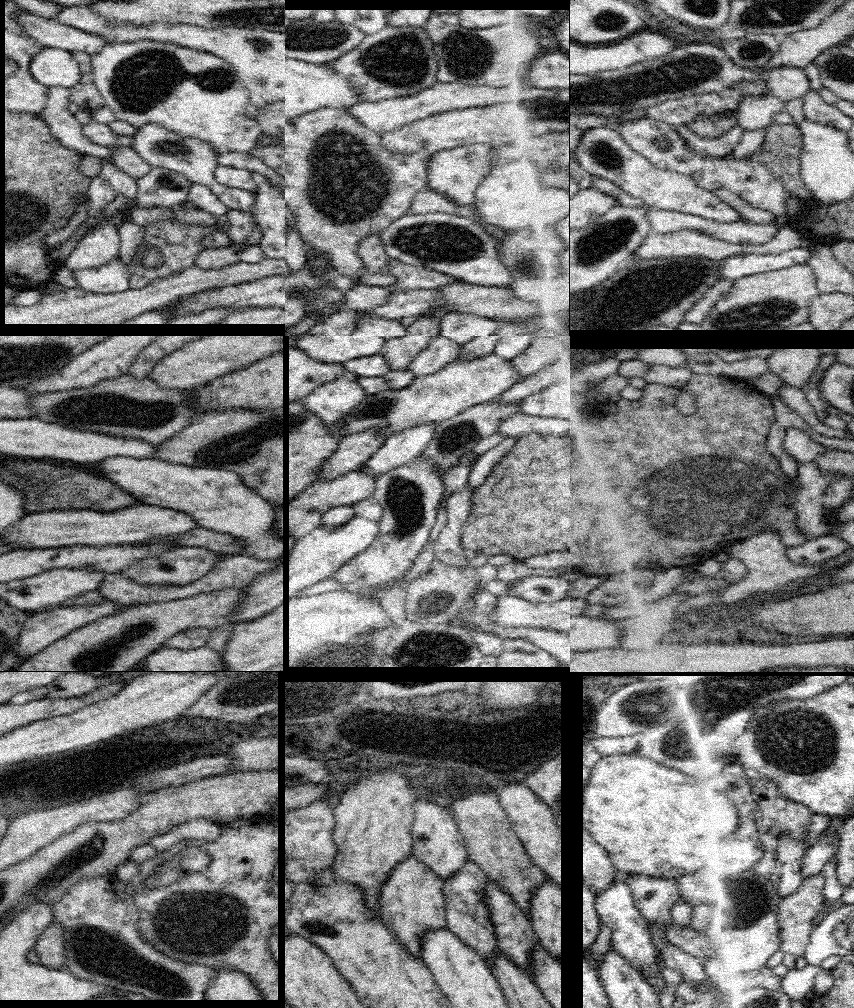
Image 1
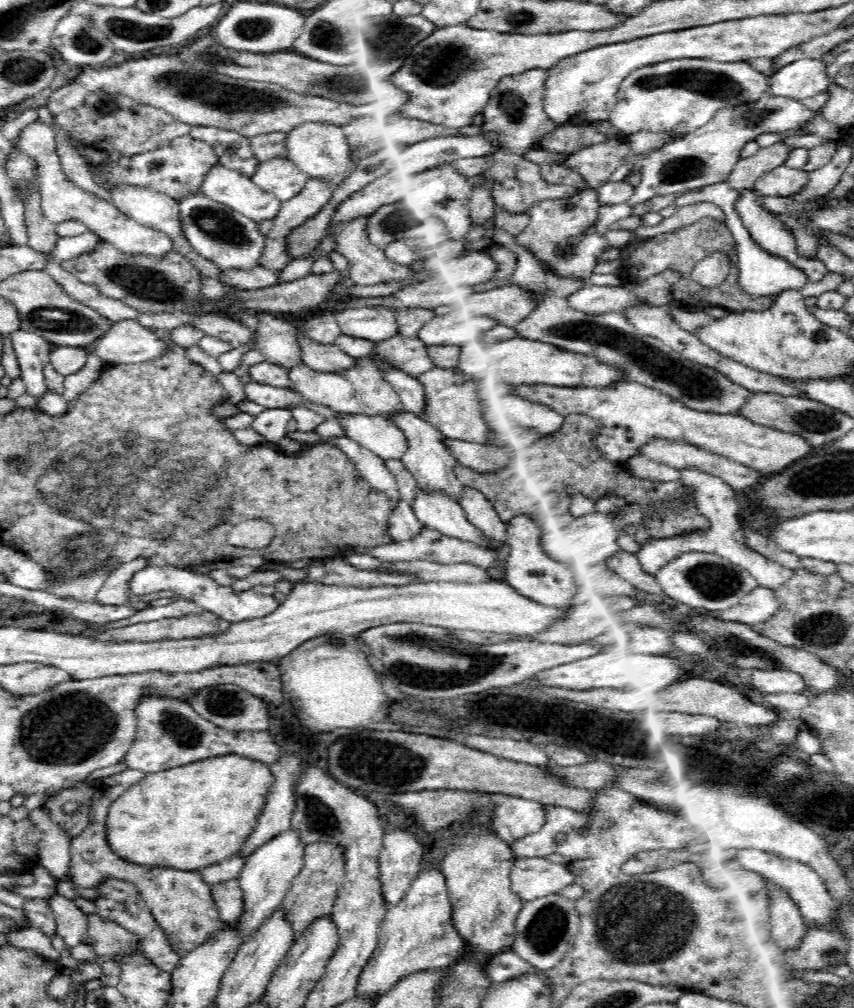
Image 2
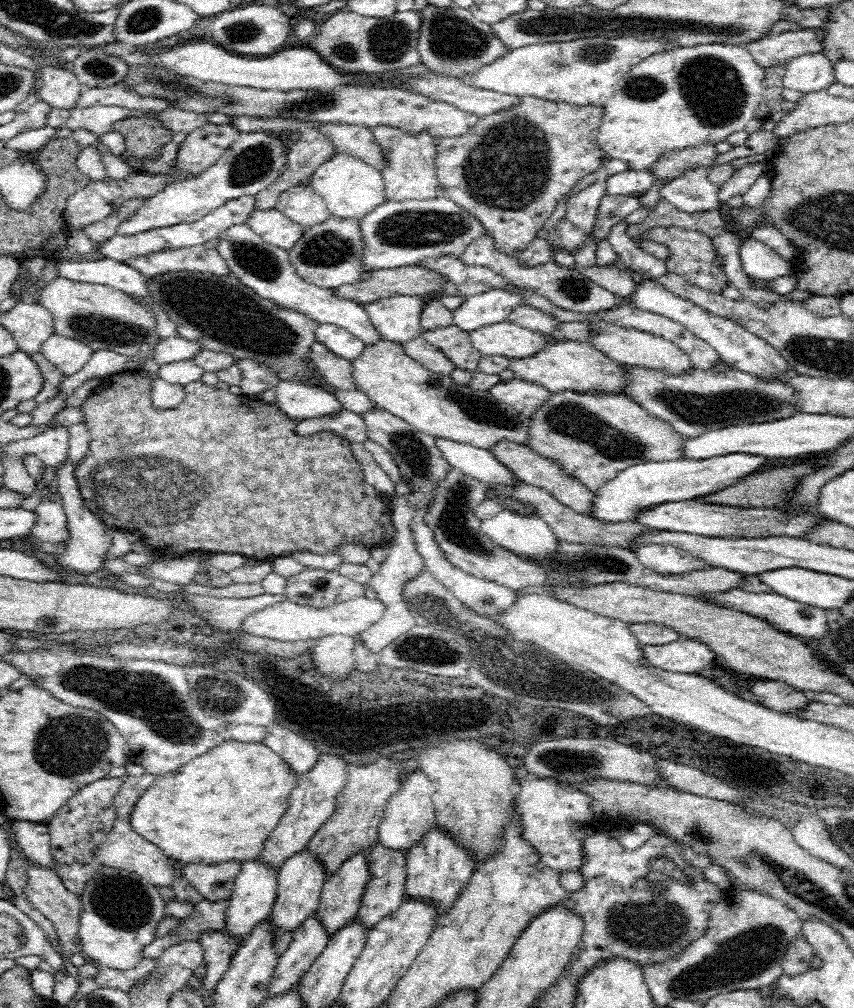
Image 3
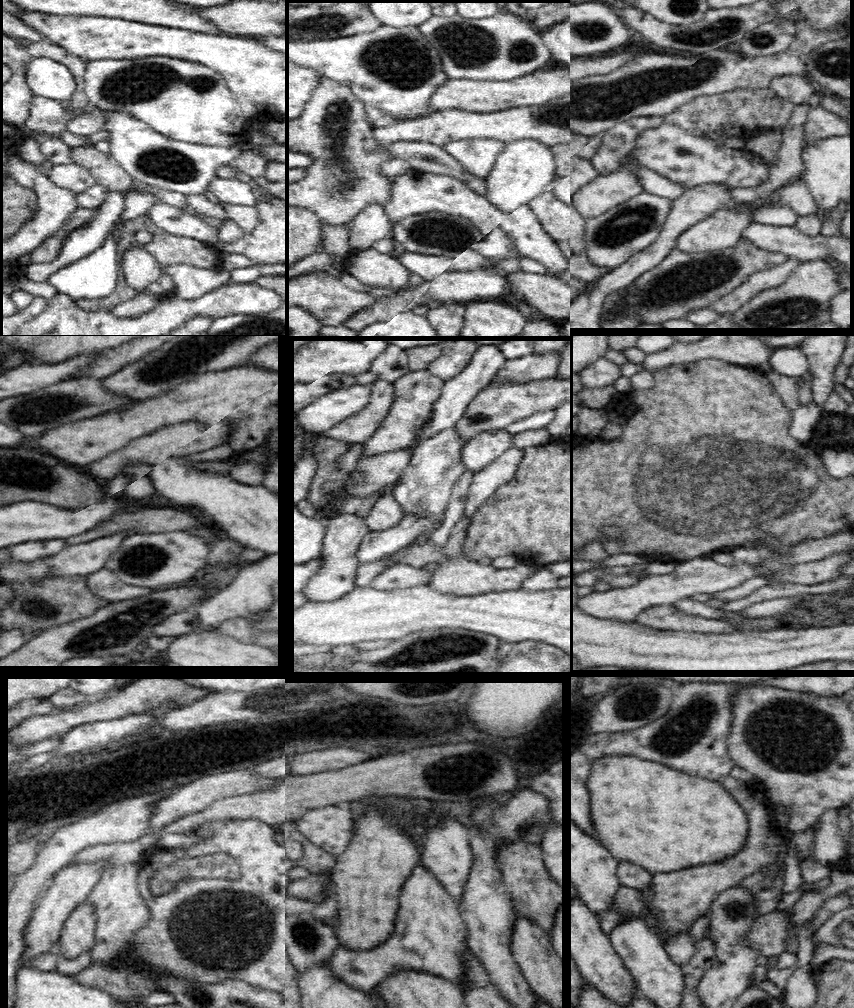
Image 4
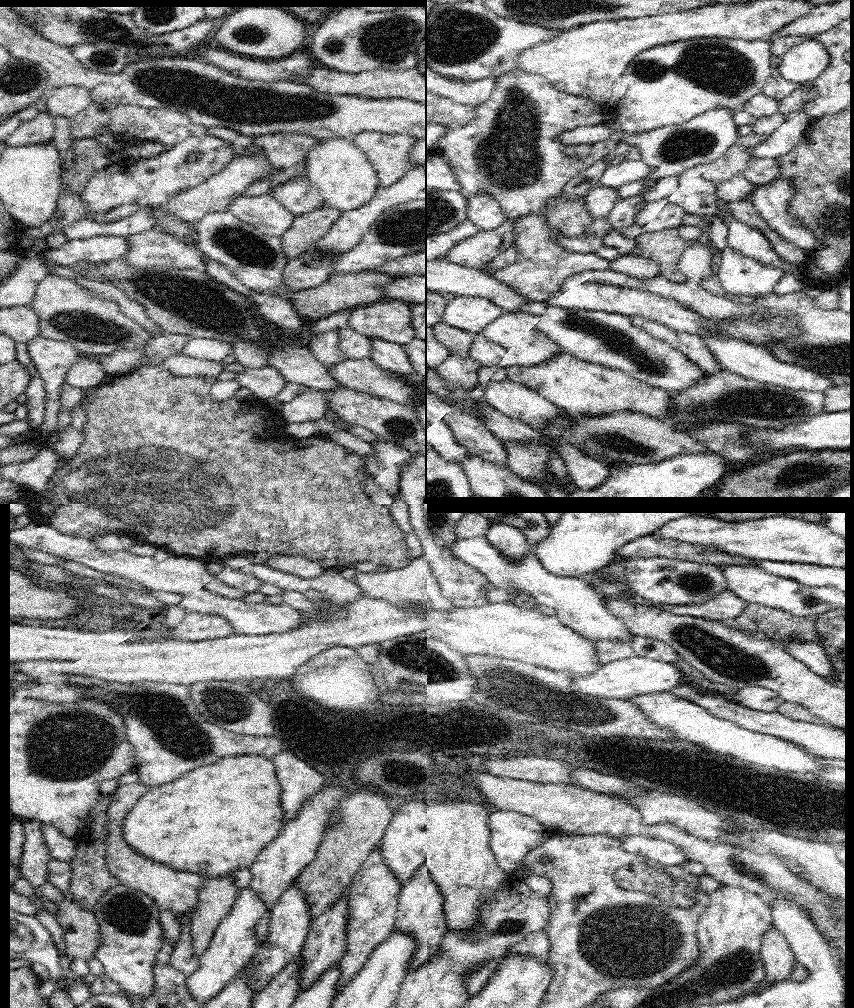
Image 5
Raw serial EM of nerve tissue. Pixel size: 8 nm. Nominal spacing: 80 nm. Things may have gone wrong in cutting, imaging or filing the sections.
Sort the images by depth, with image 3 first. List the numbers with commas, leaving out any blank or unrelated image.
3, 1, 5, 4, 2

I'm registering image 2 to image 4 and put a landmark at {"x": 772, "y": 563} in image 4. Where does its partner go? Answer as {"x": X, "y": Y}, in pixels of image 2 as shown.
{"x": 89, "y": 564}

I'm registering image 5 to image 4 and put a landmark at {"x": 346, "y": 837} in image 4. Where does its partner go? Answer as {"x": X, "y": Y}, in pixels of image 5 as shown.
{"x": 490, "y": 846}

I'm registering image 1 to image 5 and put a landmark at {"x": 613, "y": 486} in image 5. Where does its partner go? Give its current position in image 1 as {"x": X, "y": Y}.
{"x": 227, "y": 493}

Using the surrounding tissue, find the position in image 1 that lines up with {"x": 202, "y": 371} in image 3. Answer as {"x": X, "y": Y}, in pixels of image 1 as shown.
{"x": 650, "y": 377}

